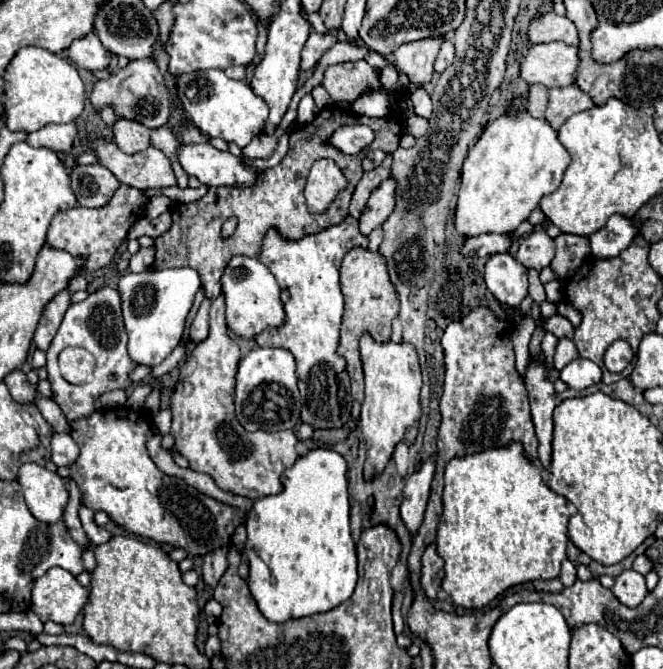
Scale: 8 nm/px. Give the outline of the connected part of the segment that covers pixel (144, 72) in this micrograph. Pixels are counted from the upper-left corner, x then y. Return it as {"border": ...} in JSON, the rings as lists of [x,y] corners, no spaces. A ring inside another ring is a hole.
{"border":[[[140,59],[140,61],[130,61],[128,67],[118,69],[110,79],[106,81],[98,81],[90,93],[92,105],[96,109],[104,109],[106,105],[112,105],[116,109],[118,117],[126,117],[126,119],[134,119],[142,125],[146,125],[148,129],[156,129],[156,127],[164,127],[170,121],[170,93],[164,85],[164,79],[158,71],[158,67],[154,65],[154,61],[148,59]]]}

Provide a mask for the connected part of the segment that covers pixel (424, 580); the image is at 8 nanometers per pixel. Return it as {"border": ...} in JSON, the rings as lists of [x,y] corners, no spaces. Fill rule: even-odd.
{"border":[[[428,545],[422,555],[422,577],[420,583],[424,587],[424,593],[428,599],[436,599],[436,593],[440,589],[444,577],[444,561],[436,551],[436,545]]]}

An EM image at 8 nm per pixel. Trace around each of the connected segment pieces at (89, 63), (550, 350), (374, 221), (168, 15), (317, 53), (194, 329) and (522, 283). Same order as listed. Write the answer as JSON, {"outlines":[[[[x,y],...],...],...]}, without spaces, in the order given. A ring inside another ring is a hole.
{"outlines":[[[[90,33],[84,39],[78,39],[70,45],[70,59],[78,67],[84,67],[88,71],[106,69],[110,65],[110,57],[112,57],[112,53],[106,51],[106,47],[102,47],[102,41],[94,33]]],[[[546,333],[544,339],[542,339],[542,351],[544,351],[544,355],[546,355],[546,365],[548,365],[550,369],[554,367],[554,365],[552,365],[552,355],[554,355],[554,351],[556,351],[556,345],[558,345],[558,337],[552,335],[552,333]]],[[[394,177],[384,179],[370,195],[366,211],[360,217],[360,231],[362,235],[370,235],[370,231],[378,225],[382,225],[388,215],[394,211],[394,203],[396,203],[396,191],[398,191],[398,183],[394,183]]],[[[164,1],[158,9],[156,9],[156,21],[158,21],[158,27],[160,27],[160,39],[164,41],[174,19],[172,19],[172,1]]],[[[312,31],[306,45],[304,45],[304,51],[302,51],[302,63],[300,63],[300,69],[314,69],[316,63],[320,61],[320,57],[338,41],[336,37],[336,31],[328,31],[328,33],[316,33]]],[[[204,299],[200,309],[198,309],[198,315],[190,327],[190,341],[194,343],[200,343],[202,339],[206,339],[206,335],[210,335],[210,323],[208,323],[208,309],[210,309],[210,299]]],[[[496,253],[488,259],[484,281],[502,307],[520,307],[528,295],[526,267],[522,267],[510,253]]]]}

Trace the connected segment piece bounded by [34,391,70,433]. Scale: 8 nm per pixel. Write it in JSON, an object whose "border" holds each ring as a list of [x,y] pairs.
{"border":[[[36,391],[36,399],[34,399],[34,401],[36,401],[38,411],[44,415],[44,419],[46,419],[56,431],[64,431],[64,433],[70,431],[70,423],[66,421],[62,409],[58,407],[58,403],[56,403],[54,399],[48,399],[48,397],[44,397],[44,395],[40,395],[40,393]]]}

